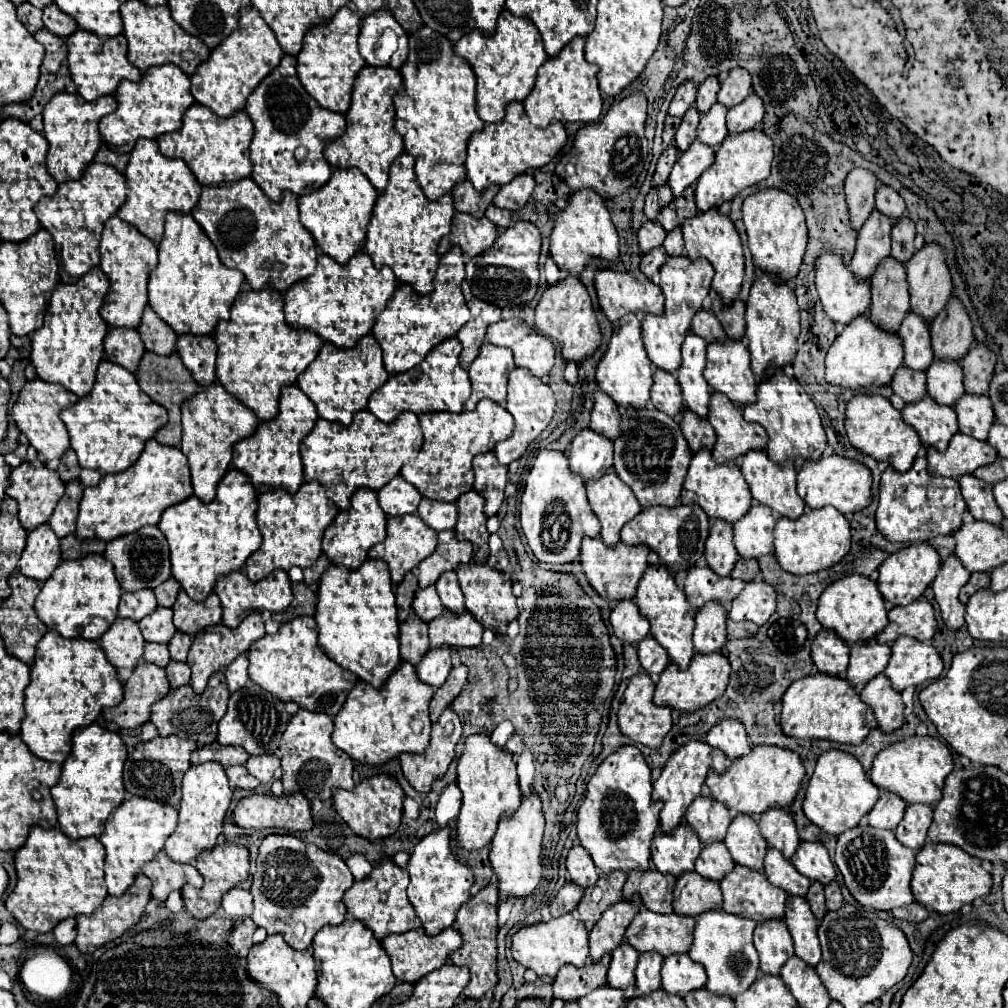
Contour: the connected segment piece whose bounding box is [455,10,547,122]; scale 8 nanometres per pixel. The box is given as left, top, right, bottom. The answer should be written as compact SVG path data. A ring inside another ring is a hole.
M503 10L499 14L497 30L495 30L495 34L491 38L485 38L481 30L471 30L469 34L465 34L455 44L455 52L459 56L463 56L471 64L471 68L473 68L473 72L477 76L477 114L485 122L501 122L503 112L505 112L505 106L509 102L527 98L527 94L531 92L531 86L535 84L537 68L547 60L547 52L543 48L541 34L539 34L537 26L529 18L517 18L517 16L513 16L509 10Z

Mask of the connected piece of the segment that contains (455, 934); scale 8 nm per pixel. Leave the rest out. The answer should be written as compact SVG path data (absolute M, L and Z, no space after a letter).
M453 926L445 928L437 936L427 936L427 932L423 928L415 928L415 930L409 930L409 932L403 932L403 934L391 934L391 936L381 940L383 948L387 950L387 954L389 954L391 962L393 962L395 978L397 980L407 980L407 982L417 982L423 976L427 976L429 972L443 966L447 956L453 950L457 950L461 946L461 942L463 942L461 932L455 930Z

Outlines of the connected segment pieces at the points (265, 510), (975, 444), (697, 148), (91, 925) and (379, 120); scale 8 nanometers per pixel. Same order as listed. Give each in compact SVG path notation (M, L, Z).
M303 482L295 494L277 488L263 492L259 496L259 508L257 508L257 522L263 534L263 544L255 554L247 558L245 574L257 582L275 568L289 570L291 566L307 568L315 564L315 560L321 554L321 538L325 526L333 522L337 512L339 508L331 504L319 482Z
M957 432L951 438L947 450L939 452L935 448L927 448L927 470L935 476L949 476L957 478L967 472L975 472L975 468L995 462L997 450L989 446L989 442L975 440L967 434Z
M693 140L693 144L677 156L677 162L671 170L669 184L673 196L679 196L687 186L693 186L703 170L707 170L715 160L715 152L711 146L703 146L703 142Z
M139 874L133 886L123 896L107 896L103 904L89 916L77 916L77 938L75 944L81 952L93 952L93 948L103 946L115 938L119 938L127 928L139 922L139 916L145 912L145 906L151 898L151 880L145 874Z
M363 66L353 84L351 106L345 112L347 128L339 138L333 138L325 144L325 160L331 166L357 166L371 184L381 192L387 186L389 166L403 152L403 138L393 128L395 108L393 96L403 88L399 70L391 66Z

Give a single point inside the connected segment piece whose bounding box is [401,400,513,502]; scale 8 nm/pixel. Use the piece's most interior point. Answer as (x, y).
(442, 470)

